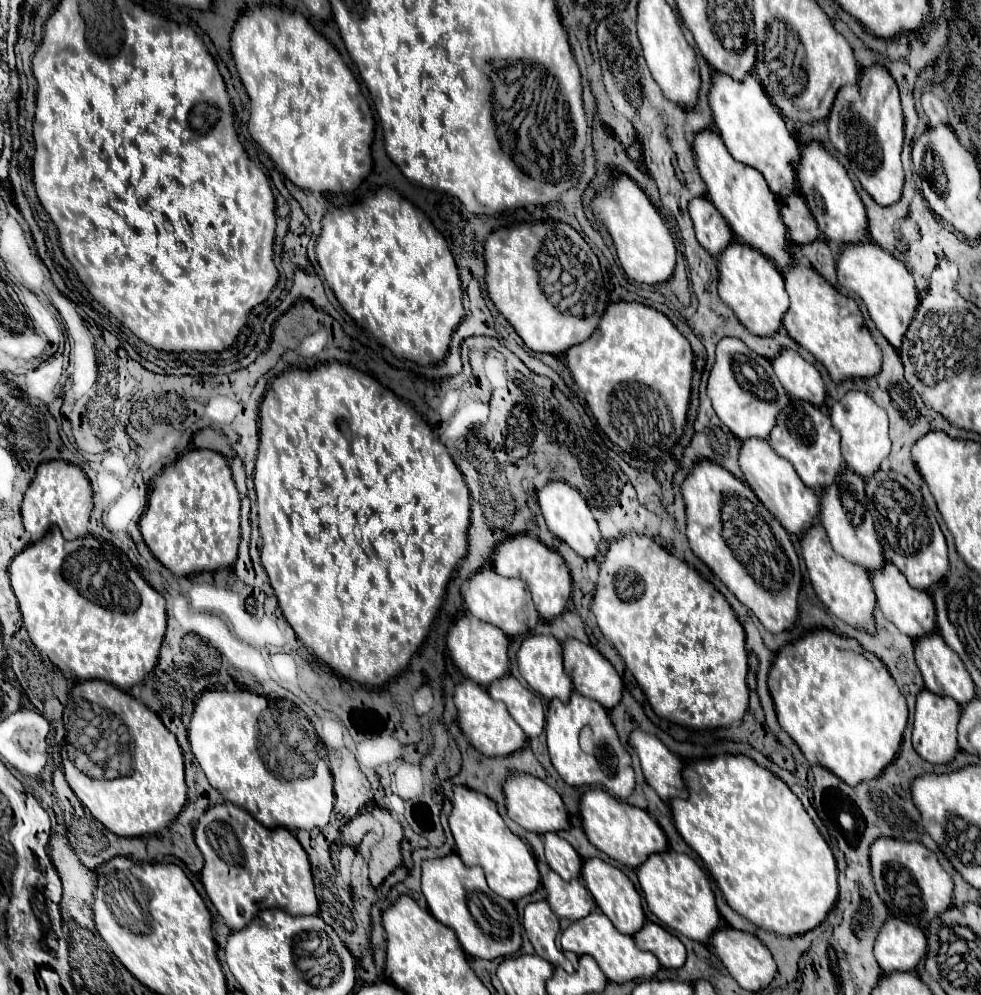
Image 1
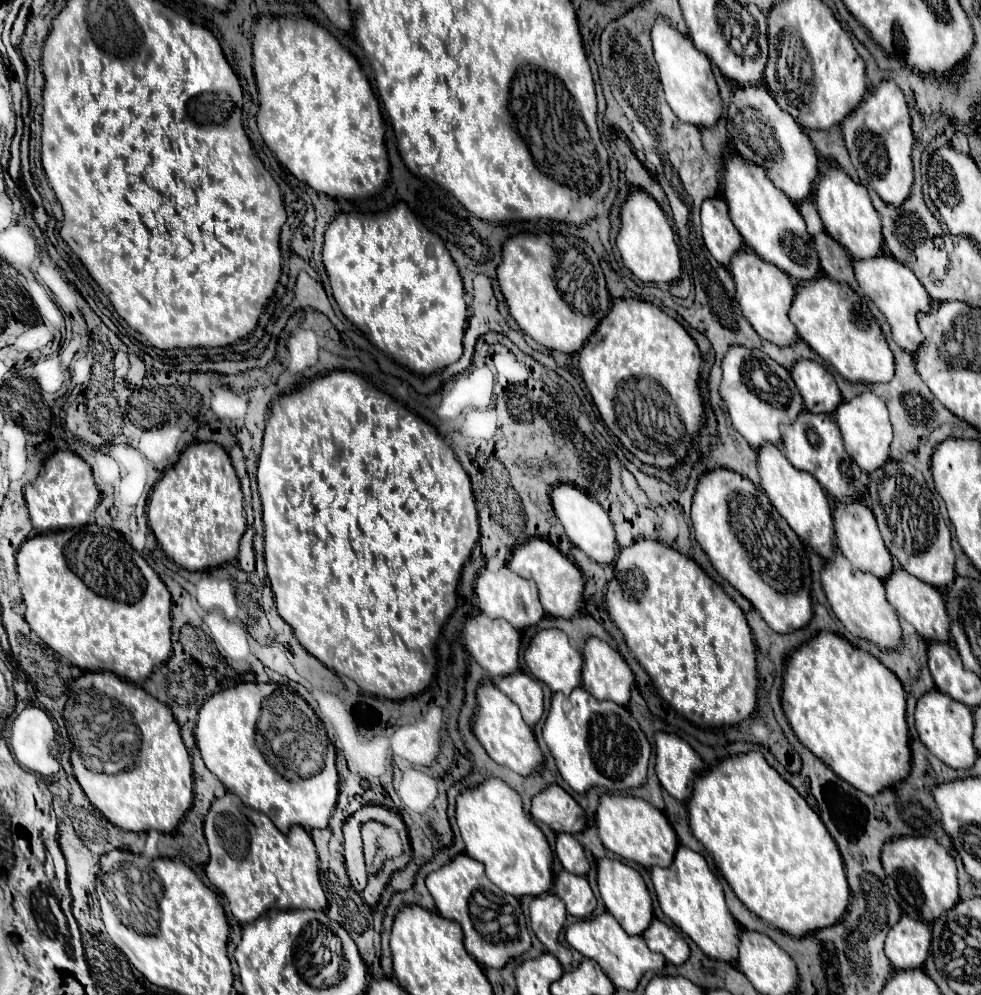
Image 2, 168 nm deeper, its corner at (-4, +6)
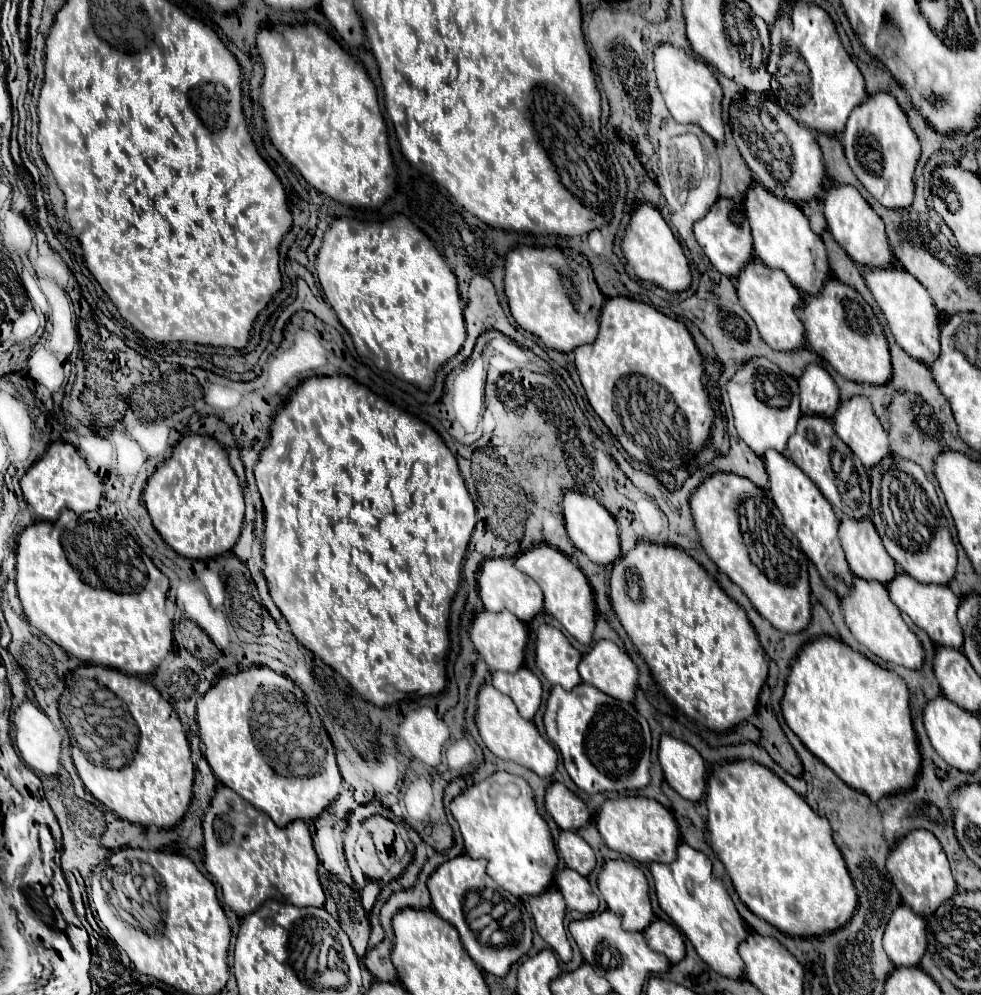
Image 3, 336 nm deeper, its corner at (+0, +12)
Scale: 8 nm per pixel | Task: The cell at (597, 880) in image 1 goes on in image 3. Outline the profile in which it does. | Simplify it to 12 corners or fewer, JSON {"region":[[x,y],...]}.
{"region":[[608,860],[598,888],[628,932],[654,918],[648,880],[632,862]]}

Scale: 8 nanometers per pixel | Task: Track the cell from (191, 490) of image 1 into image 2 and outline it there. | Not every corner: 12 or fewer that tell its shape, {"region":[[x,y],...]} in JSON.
{"region":[[194,442],[154,486],[148,526],[196,572],[238,556],[240,480]]}

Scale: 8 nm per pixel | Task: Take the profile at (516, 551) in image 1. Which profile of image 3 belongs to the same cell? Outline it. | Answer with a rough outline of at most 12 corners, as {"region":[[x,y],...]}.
{"region":[[536,544],[514,560],[580,644],[596,626],[592,588],[566,554]]}

